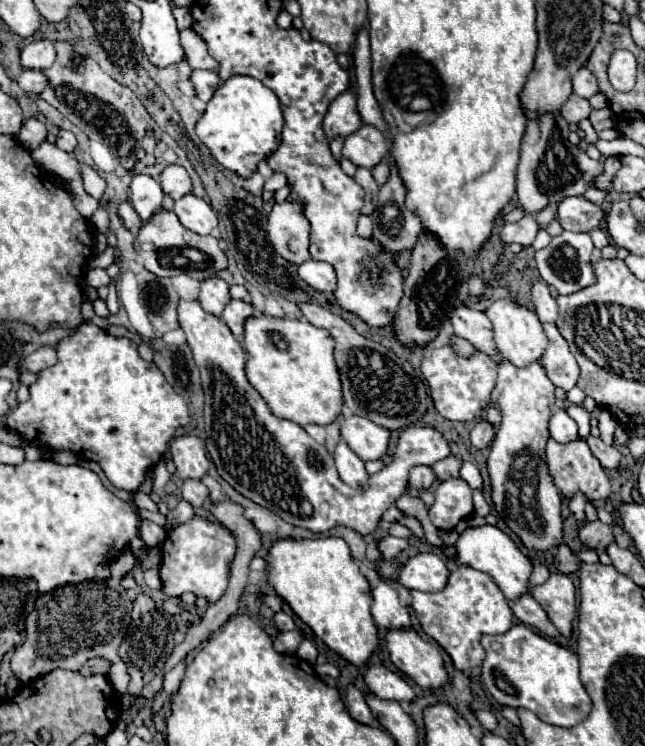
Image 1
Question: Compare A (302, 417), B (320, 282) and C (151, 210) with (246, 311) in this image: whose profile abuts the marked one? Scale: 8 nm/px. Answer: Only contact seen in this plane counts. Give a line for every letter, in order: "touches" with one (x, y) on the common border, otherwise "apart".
A: touches (244, 325)
B: apart
C: apart

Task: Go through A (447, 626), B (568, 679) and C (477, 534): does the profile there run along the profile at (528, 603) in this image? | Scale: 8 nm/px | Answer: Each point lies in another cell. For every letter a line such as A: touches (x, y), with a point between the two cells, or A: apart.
A: touches (512, 612)
B: touches (523, 623)
C: touches (519, 599)

